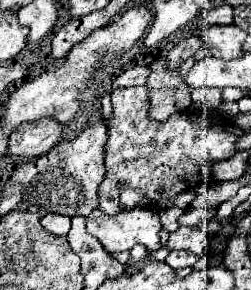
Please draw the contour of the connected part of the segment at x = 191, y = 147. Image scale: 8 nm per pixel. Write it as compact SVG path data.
M123 87L123 89L115 89L113 91L113 117L109 119L109 139L105 145L105 179L99 185L99 207L109 213L115 215L121 211L119 207L119 193L127 187L135 187L139 189L147 199L163 203L181 191L187 191L191 187L197 187L205 181L207 169L221 159L227 159L235 153L235 135L221 131L221 129L213 129L213 127L197 127L191 121L189 113L175 113L173 117L169 117L165 123L159 123L155 119L149 117L149 93L147 87Z

